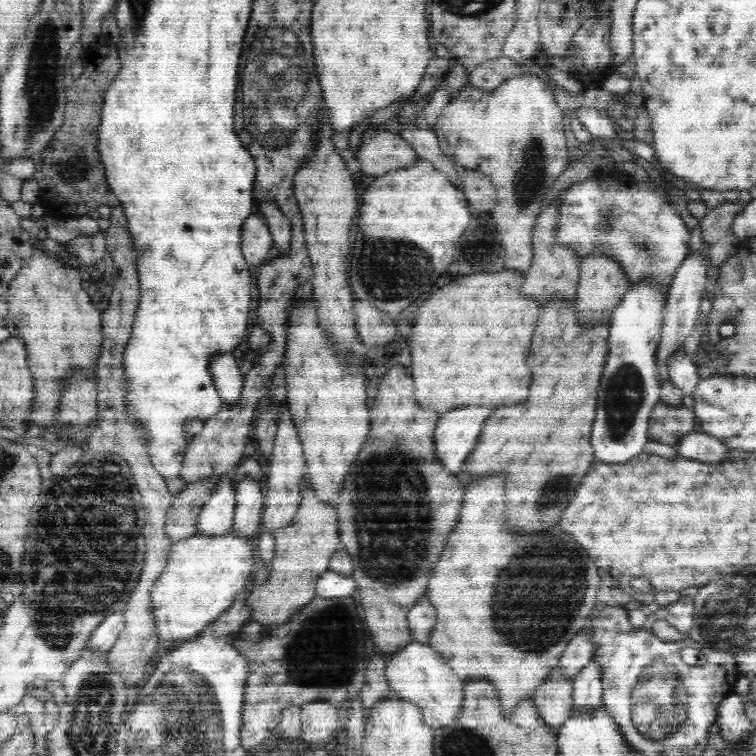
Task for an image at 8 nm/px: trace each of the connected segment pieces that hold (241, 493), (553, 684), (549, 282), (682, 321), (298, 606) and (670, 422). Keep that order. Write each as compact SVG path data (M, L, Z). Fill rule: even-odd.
M244 479L236 484L236 510L230 533L244 535L248 539L260 534L265 507L263 480Z
M554 668L554 672L550 672L550 680L546 680L546 684L542 684L542 688L534 694L536 708L554 734L560 732L562 724L574 712L572 695L573 680L560 668Z
M558 195L552 200L552 204L543 211L534 224L532 230L533 259L530 268L524 273L522 294L530 294L540 304L546 304L554 295L564 297L566 301L574 301L578 290L581 260L570 247L562 247L562 243L554 240L554 228L556 216L559 213Z
M692 250L690 256L682 261L681 266L677 268L676 275L673 276L672 284L668 290L661 339L658 345L657 371L661 384L669 380L666 362L670 360L670 354L683 348L684 340L688 336L692 336L692 331L697 326L696 323L700 316L700 302L704 298L706 284L708 284L708 276L706 275L708 266L710 266L710 262L706 261L697 250Z
M306 479L300 487L300 504L290 526L273 532L276 544L267 584L250 593L253 605L252 621L262 627L281 627L300 614L305 604L316 595L316 584L324 572L329 571L330 558L342 548L338 532L338 511L332 502L324 503L314 496L314 489Z
M658 402L649 420L648 438L675 447L685 434L696 430L696 424L694 410Z

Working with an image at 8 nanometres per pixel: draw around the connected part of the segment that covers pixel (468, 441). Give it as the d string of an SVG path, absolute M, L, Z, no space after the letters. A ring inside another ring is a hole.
M470 406L440 414L438 428L434 430L434 442L438 458L450 472L462 474L462 464L466 464L466 456L470 456L474 444L478 444L482 424L492 412L492 408Z

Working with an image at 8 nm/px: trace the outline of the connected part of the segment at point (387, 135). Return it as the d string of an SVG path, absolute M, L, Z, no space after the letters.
M370 128L361 136L354 155L365 175L379 177L390 171L411 167L420 159L412 145L385 129Z

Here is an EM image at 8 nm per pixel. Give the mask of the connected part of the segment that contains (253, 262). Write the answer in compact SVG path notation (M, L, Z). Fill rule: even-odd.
M251 215L242 224L241 249L250 268L266 263L274 254L272 233L263 218Z

